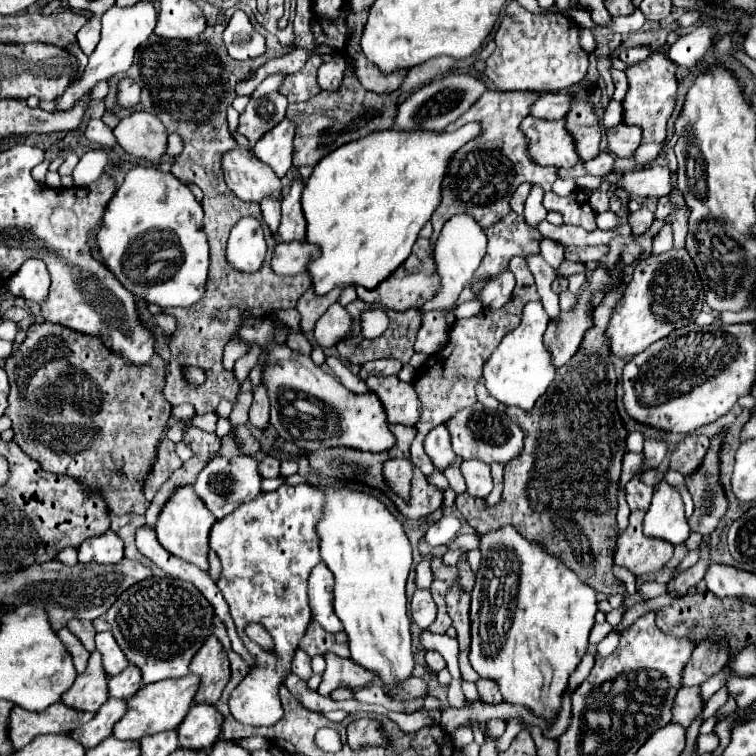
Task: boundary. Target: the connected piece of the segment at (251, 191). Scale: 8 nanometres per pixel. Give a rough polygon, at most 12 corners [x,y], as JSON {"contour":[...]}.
{"contour":[[251,148],[221,158],[227,186],[247,202],[281,196],[281,180]]}

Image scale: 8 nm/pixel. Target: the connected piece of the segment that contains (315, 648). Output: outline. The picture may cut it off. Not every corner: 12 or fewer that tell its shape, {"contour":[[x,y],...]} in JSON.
{"contour":[[309,624],[299,642],[311,658],[335,652],[349,656],[345,632],[331,634],[321,624]]}

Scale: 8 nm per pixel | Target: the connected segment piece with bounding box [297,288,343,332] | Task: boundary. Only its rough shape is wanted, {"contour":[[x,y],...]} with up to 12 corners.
{"contour":[[343,288],[327,296],[309,290],[299,298],[301,330],[311,332],[315,322],[337,302]]}

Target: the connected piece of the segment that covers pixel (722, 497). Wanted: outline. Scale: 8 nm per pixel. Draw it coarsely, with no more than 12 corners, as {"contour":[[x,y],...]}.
{"contour":[[725,432],[711,438],[685,478],[695,502],[691,532],[711,536],[729,510],[719,476]]}

